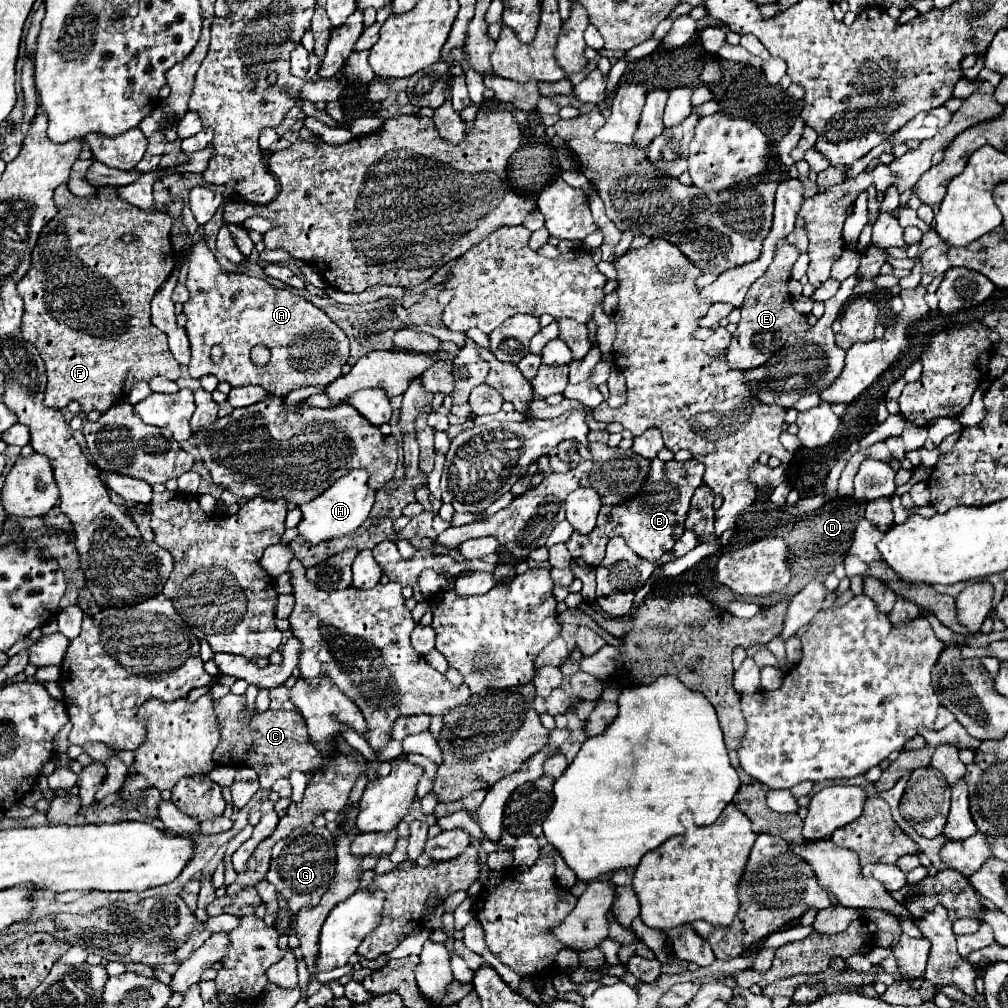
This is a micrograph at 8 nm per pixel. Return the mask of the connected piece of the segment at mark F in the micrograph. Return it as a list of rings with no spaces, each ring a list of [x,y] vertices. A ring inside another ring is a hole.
[[[61,184],[55,190],[55,204],[59,212],[43,226],[31,254],[27,276],[17,282],[25,306],[21,336],[31,342],[45,360],[49,378],[45,406],[61,410],[67,402],[77,400],[83,414],[91,410],[105,414],[111,406],[127,398],[133,384],[141,380],[149,382],[155,376],[177,380],[181,374],[179,362],[169,352],[167,336],[151,324],[151,298],[175,268],[169,234],[171,218],[163,212],[145,212],[117,198],[117,188],[113,186],[97,186],[97,192],[91,196],[73,196],[67,184]],[[127,232],[133,232],[137,242],[125,244],[121,236]]]

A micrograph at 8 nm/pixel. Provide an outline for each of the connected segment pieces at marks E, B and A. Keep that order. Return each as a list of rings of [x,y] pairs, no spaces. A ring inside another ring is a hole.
[[[785,240],[781,242],[781,248],[777,248],[777,256],[769,270],[749,288],[745,302],[741,306],[741,322],[737,326],[737,332],[733,334],[733,344],[727,348],[727,362],[737,370],[751,370],[761,364],[765,364],[775,352],[779,352],[791,332],[809,330],[807,316],[795,312],[791,304],[791,294],[787,290],[787,282],[791,278],[791,268],[797,262],[799,252],[789,246]]]
[[[653,458],[649,476],[641,492],[623,504],[615,504],[615,506],[605,504],[597,516],[597,526],[593,528],[593,532],[589,534],[573,532],[573,536],[565,542],[567,550],[571,552],[573,558],[579,558],[589,566],[599,566],[605,556],[607,540],[613,536],[623,536],[627,538],[629,548],[635,554],[639,554],[645,560],[657,562],[661,554],[669,552],[677,542],[677,538],[683,534],[689,502],[693,492],[703,484],[703,472],[705,472],[705,466],[697,460],[661,462],[659,458]]]
[[[197,242],[189,246],[189,276],[187,276],[187,290],[191,298],[183,304],[183,312],[187,316],[187,334],[191,342],[191,362],[189,374],[193,378],[201,378],[205,374],[213,374],[219,380],[227,380],[231,386],[239,384],[261,384],[267,388],[269,394],[287,396],[291,390],[305,388],[305,386],[329,386],[335,378],[343,372],[341,368],[347,364],[349,358],[349,340],[345,332],[317,306],[305,300],[299,294],[293,294],[287,288],[275,288],[263,278],[251,278],[247,274],[231,274],[223,272],[213,252],[207,248],[205,242]],[[255,344],[263,344],[271,350],[271,360],[265,366],[255,366],[251,362],[251,348]],[[221,346],[223,356],[219,362],[211,360],[211,348]]]

